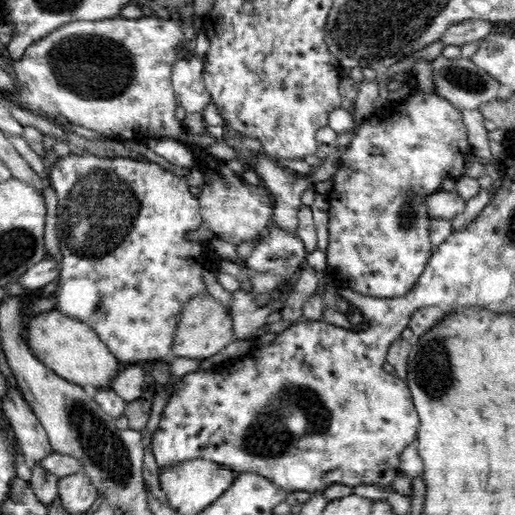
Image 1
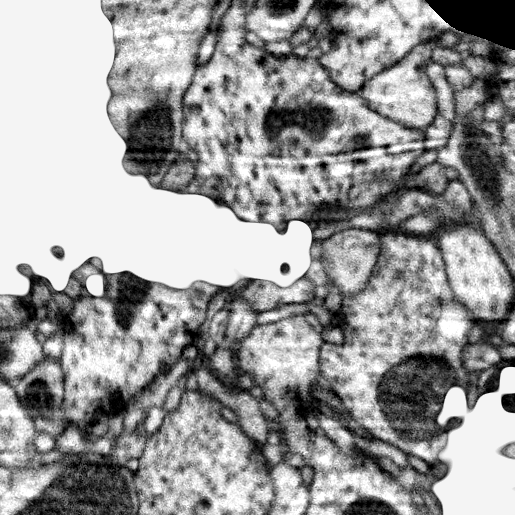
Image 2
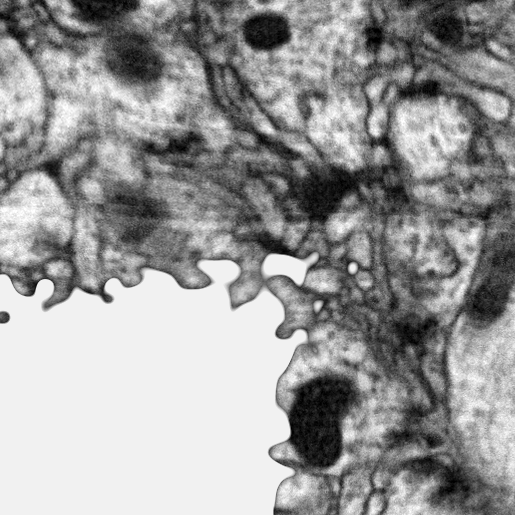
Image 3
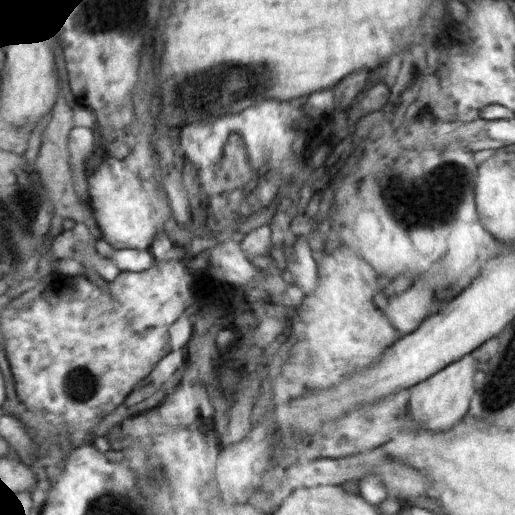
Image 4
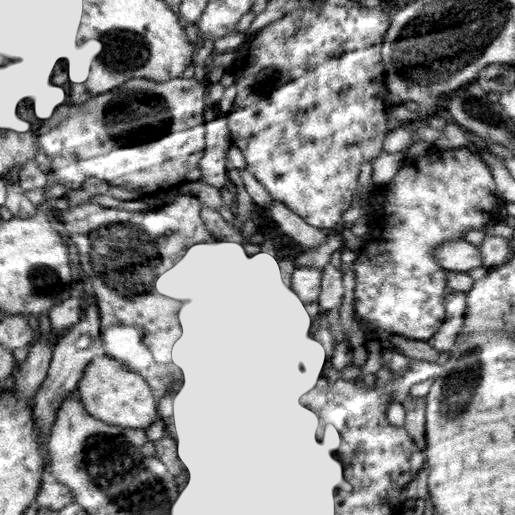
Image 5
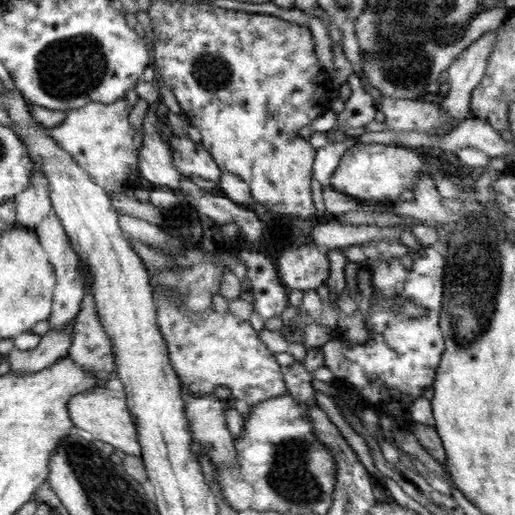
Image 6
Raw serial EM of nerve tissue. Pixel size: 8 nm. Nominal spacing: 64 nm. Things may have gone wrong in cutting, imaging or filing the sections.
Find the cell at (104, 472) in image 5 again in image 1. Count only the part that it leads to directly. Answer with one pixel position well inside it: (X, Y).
(115, 462)

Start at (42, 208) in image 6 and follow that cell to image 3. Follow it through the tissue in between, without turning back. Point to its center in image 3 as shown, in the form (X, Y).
(140, 83)

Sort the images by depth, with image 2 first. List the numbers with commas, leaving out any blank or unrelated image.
2, 1, 5, 3, 4, 6

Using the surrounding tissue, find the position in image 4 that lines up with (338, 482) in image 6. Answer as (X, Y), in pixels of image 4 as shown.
(429, 154)

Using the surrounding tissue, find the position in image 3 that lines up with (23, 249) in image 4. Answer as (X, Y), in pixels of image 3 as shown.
(408, 10)

